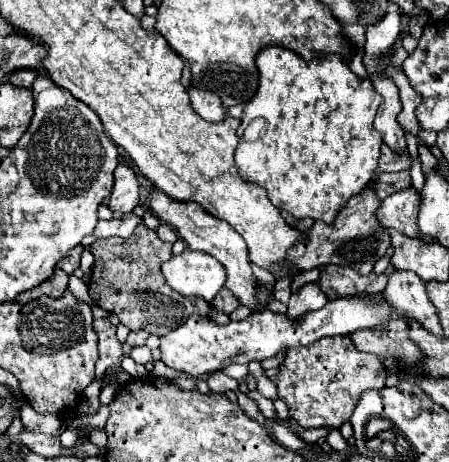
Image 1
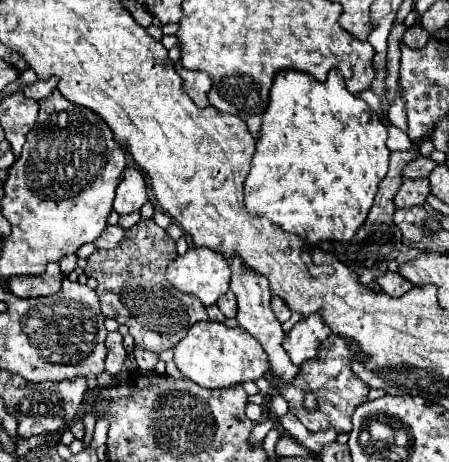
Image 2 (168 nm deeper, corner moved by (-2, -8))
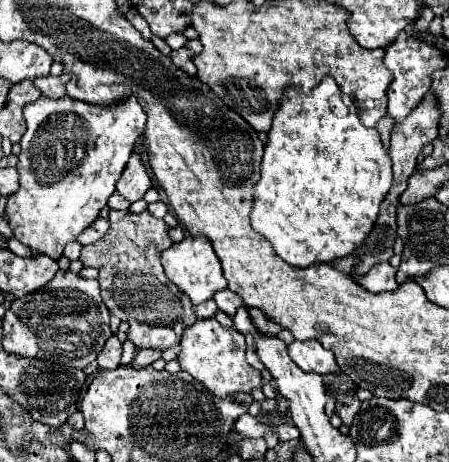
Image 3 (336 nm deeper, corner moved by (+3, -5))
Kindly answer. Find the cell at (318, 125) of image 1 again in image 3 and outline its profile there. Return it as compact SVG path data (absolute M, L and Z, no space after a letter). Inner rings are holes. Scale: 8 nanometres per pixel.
M327 75L315 89L307 91L307 95L293 85L283 95L267 133L261 177L253 189L249 219L253 229L261 233L289 265L307 267L313 263L329 263L335 257L351 255L353 249L365 241L391 183L391 159L377 129L363 127L355 103L343 95L335 79Z

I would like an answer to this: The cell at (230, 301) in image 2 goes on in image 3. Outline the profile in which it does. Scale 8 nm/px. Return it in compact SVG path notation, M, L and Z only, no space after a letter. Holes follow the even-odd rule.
M229 289L217 291L217 293L213 295L213 299L215 299L217 307L219 307L223 313L227 313L229 317L233 317L233 315L235 315L235 311L237 311L237 307L241 307L241 305L243 305L241 297L239 297L237 293L229 291Z

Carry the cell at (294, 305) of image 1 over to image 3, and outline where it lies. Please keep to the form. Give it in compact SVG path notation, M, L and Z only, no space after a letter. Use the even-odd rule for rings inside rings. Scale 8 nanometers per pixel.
M315 339L291 341L287 345L287 353L303 371L315 371L315 373L337 373L339 371L333 353L323 349L323 345Z

